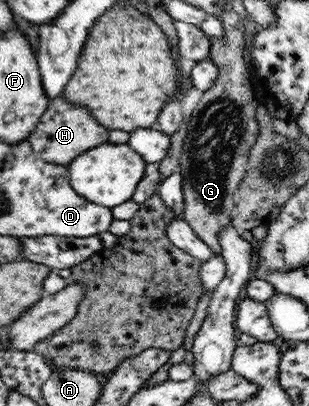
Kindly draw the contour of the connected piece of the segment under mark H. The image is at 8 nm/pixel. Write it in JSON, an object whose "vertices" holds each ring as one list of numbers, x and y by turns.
{"vertices":[[60,95,49,103,27,141,35,154,46,162,67,166,79,154,108,142,109,132,90,116,86,108,74,108]]}

